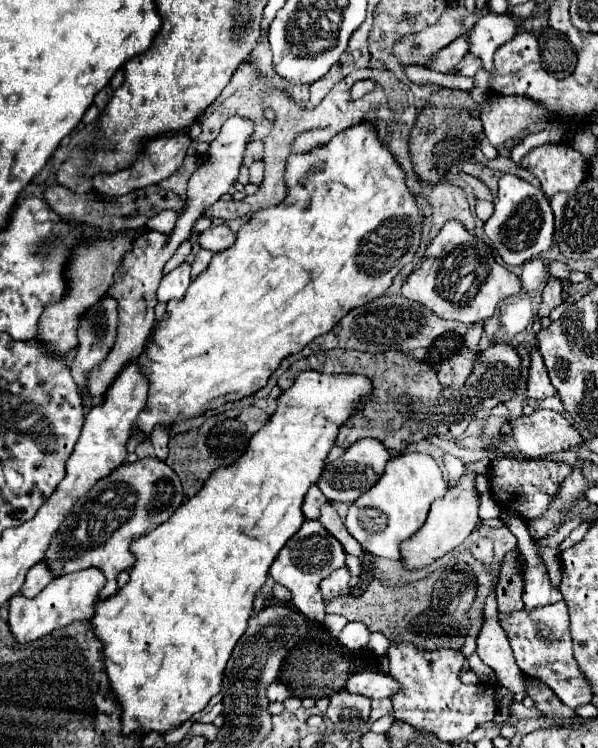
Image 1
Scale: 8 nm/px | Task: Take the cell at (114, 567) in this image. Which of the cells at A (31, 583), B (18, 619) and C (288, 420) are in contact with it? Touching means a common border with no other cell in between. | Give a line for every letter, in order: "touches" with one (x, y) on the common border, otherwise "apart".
A: touches (48, 570)
B: touches (85, 570)
C: touches (149, 532)

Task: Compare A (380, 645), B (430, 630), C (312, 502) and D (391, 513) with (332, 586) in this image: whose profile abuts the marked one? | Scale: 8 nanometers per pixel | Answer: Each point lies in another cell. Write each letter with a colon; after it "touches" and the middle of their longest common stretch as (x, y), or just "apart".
A: apart
B: touches (336, 597)
C: apart
D: apart

